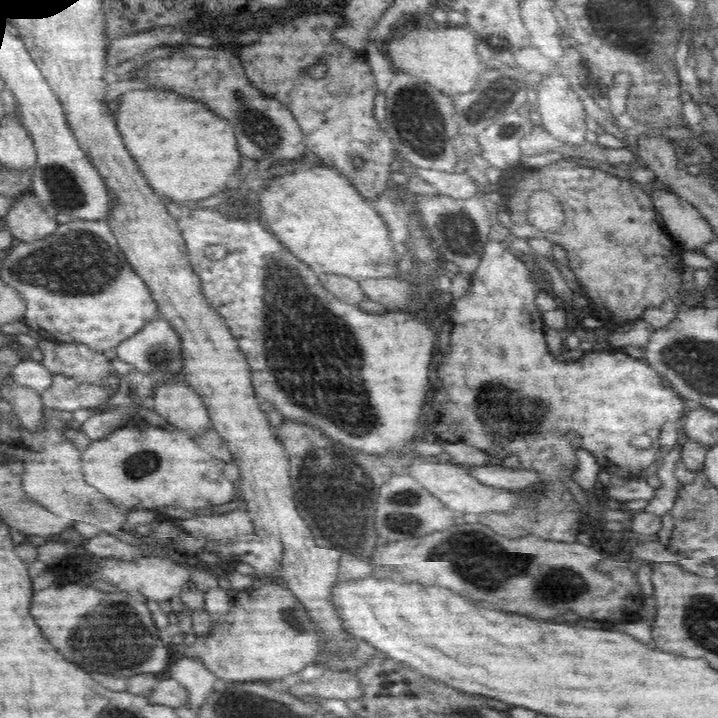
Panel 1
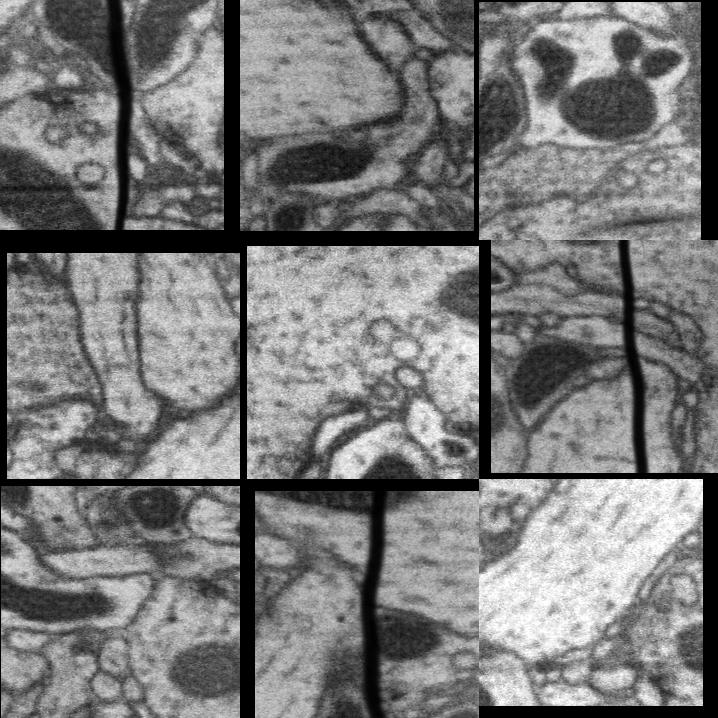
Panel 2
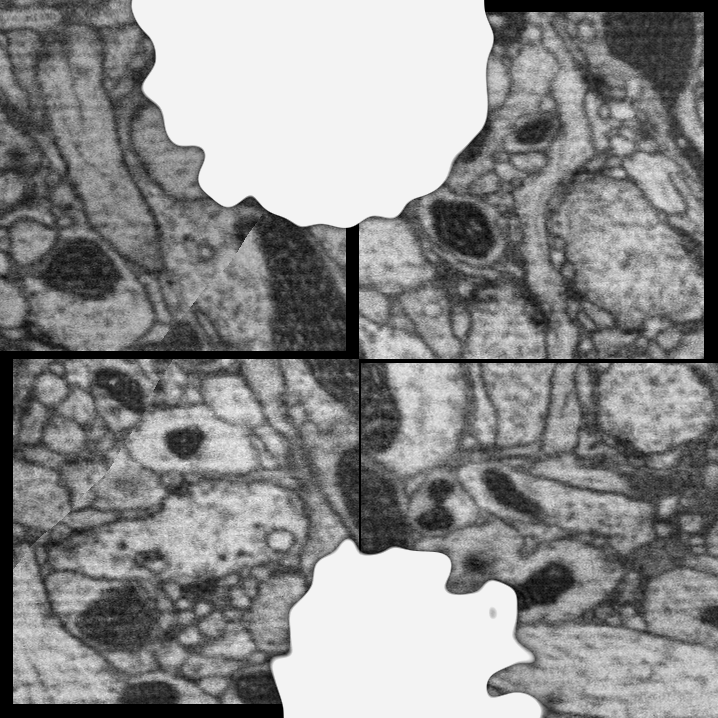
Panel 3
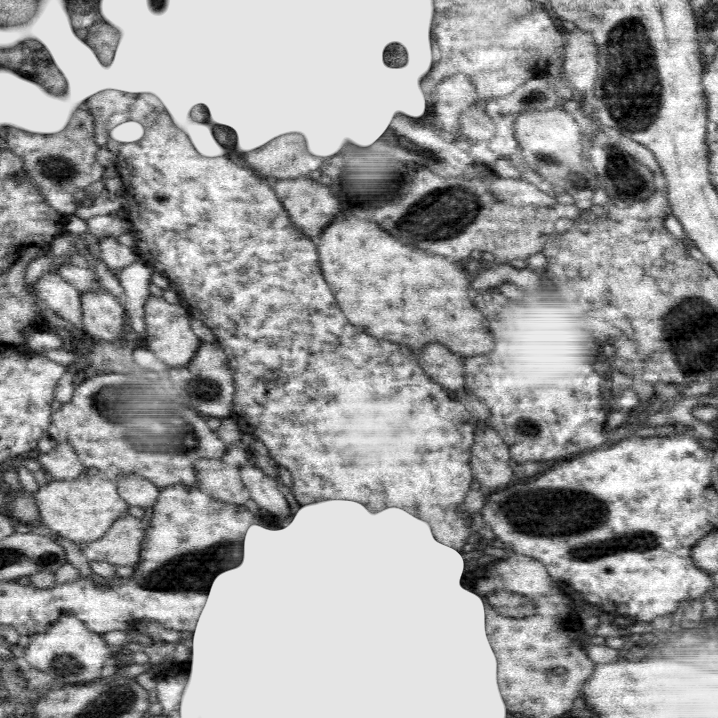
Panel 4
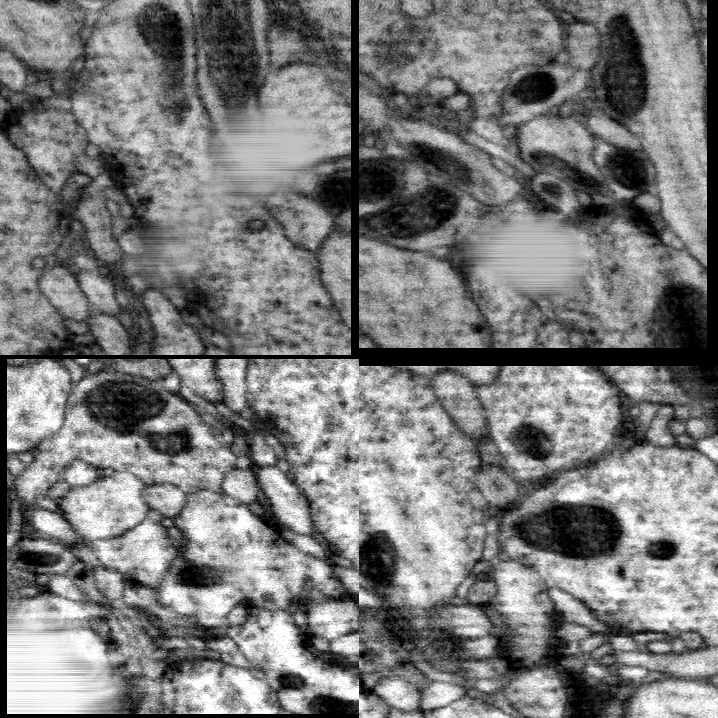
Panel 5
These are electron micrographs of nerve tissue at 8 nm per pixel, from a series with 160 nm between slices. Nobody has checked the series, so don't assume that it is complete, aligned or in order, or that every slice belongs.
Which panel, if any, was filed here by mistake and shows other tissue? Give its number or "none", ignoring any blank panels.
2

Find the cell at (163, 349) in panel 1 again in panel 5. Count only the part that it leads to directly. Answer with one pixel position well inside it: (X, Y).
(231, 366)

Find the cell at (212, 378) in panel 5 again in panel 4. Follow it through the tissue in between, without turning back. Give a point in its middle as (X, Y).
(168, 334)

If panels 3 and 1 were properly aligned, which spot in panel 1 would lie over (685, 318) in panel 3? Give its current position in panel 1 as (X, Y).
(680, 317)

